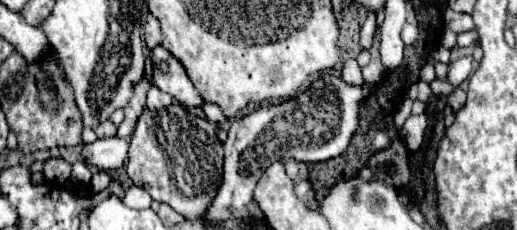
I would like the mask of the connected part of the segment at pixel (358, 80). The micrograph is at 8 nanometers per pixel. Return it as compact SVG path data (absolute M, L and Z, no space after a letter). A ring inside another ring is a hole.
M347 59L343 63L343 69L341 69L341 77L351 83L351 85L363 85L363 77L361 77L361 69L357 65L355 59Z

